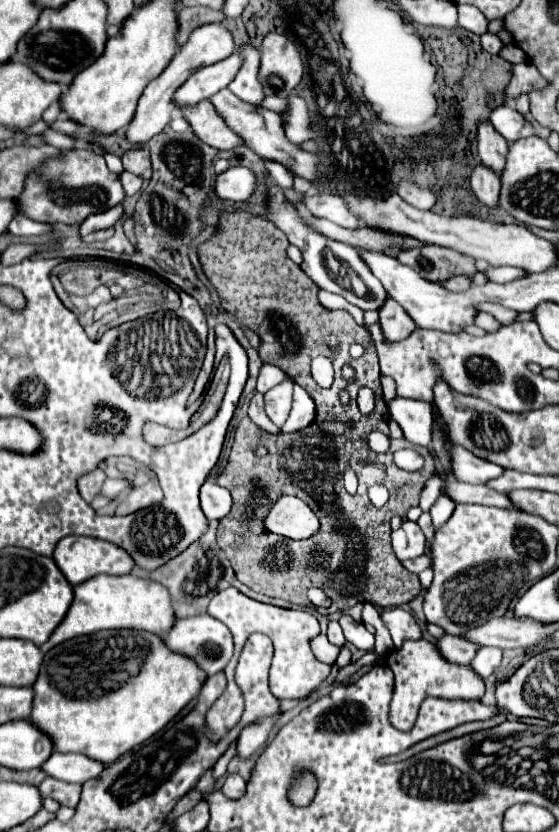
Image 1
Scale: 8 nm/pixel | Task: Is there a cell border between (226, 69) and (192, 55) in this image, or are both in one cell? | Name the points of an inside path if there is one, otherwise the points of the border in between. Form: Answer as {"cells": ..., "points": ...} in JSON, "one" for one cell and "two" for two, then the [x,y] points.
{"cells":"two","points":[[176,112],[172,102],[174,92],[198,68],[210,66],[210,64],[220,62],[220,60],[228,59],[228,56],[231,56],[235,51]]}

